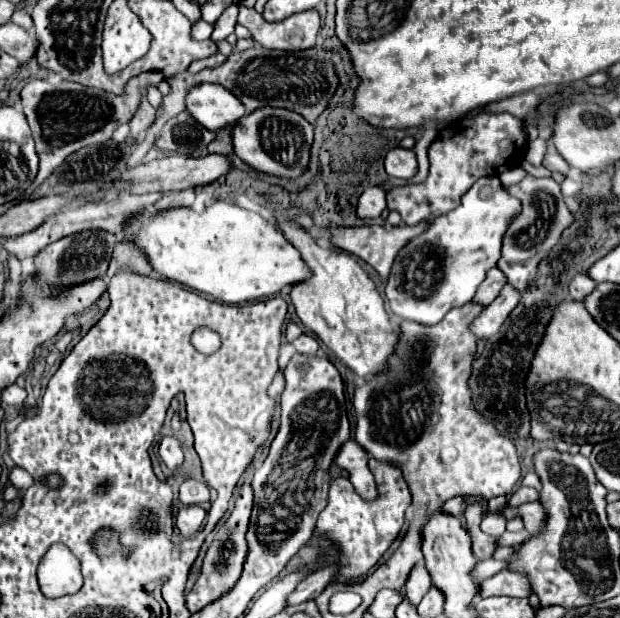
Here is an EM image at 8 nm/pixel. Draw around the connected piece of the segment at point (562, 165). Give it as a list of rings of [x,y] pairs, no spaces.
[[[547,145],[547,153],[543,157],[543,167],[547,167],[549,171],[561,171],[561,173],[567,171],[567,163],[559,157],[559,153],[555,151],[553,145]]]

